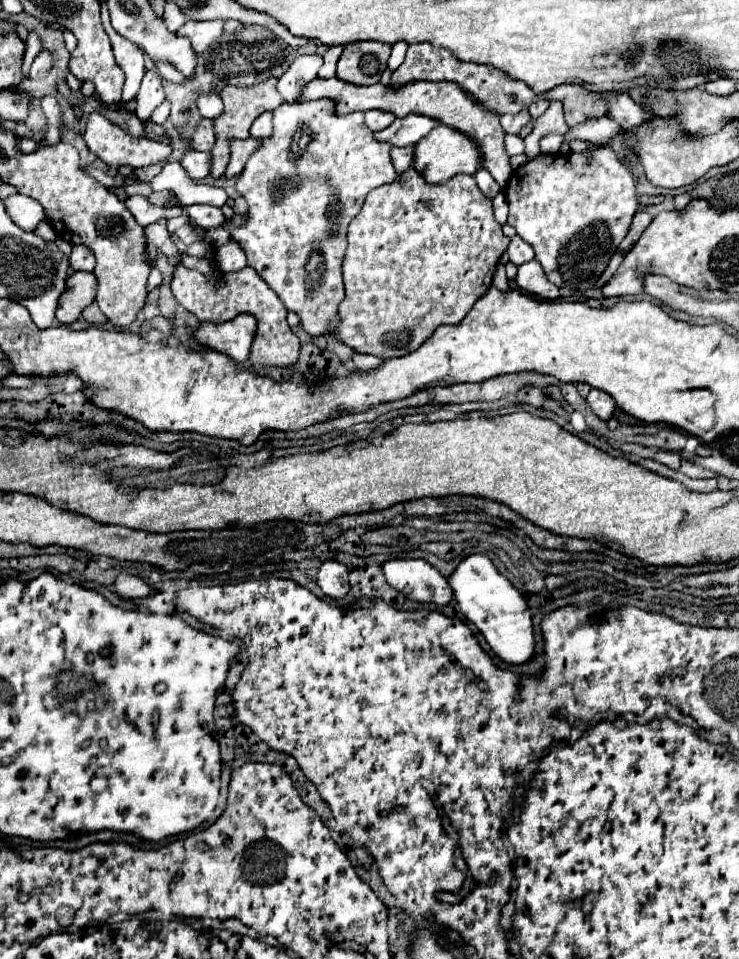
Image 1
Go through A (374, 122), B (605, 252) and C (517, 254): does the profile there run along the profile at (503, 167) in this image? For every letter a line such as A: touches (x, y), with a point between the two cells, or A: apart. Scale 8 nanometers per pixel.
A: touches (382, 109)
B: touches (508, 179)
C: apart

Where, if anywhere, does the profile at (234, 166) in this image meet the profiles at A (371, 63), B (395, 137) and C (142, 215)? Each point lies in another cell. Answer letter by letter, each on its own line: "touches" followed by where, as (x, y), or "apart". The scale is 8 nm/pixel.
A: apart
B: apart
C: apart

